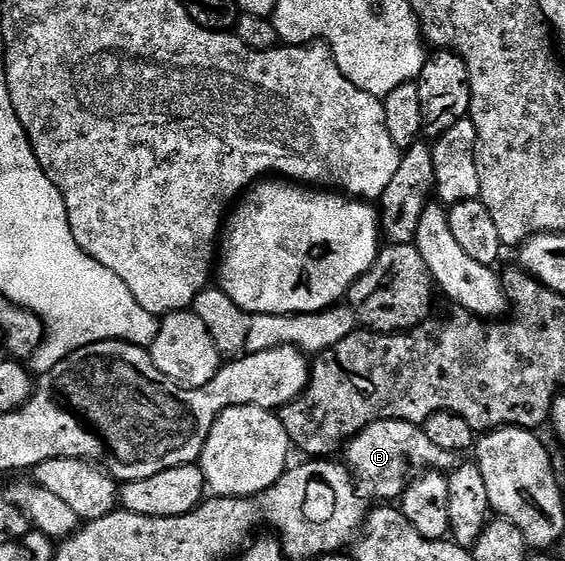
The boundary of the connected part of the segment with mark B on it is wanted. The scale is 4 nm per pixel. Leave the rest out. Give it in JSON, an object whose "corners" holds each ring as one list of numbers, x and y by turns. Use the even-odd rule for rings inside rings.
{"corners":[[379,421,362,430,347,442,346,468,352,474,357,490,365,498,377,497,377,502,392,503,403,498,414,474,425,471,448,471,457,464,457,454,434,447,423,428,409,421]]}

